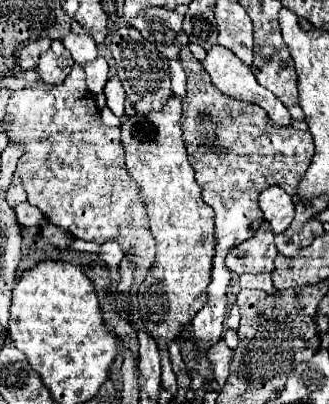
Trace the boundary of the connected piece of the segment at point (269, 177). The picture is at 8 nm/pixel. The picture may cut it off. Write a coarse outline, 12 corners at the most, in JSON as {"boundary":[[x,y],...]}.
{"boundary":[[187,45],[183,143],[215,211],[197,343],[225,333],[229,249],[263,223],[257,197],[297,195],[309,131],[229,99]]}

